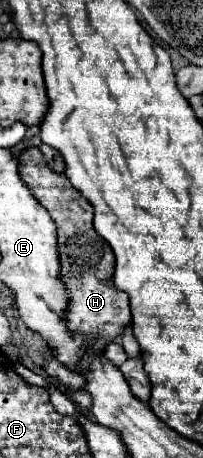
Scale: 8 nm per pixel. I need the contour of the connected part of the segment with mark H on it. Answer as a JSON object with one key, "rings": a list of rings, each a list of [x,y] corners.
{"rings":[[[31,147],[29,151],[25,151],[19,159],[19,175],[23,179],[23,183],[31,189],[33,197],[49,211],[51,219],[57,225],[57,235],[59,235],[59,255],[61,255],[61,275],[65,285],[69,287],[69,309],[65,313],[65,325],[71,333],[83,333],[89,335],[91,339],[95,339],[95,347],[97,351],[105,349],[107,343],[111,343],[117,335],[123,333],[125,325],[131,323],[131,311],[129,311],[129,299],[127,293],[123,293],[121,289],[115,287],[113,283],[113,271],[115,271],[115,255],[113,249],[109,247],[109,243],[97,235],[97,231],[93,229],[93,207],[91,203],[87,203],[87,199],[69,183],[69,179],[61,173],[53,173],[47,163],[43,161],[43,155],[39,151],[39,147]]]}

